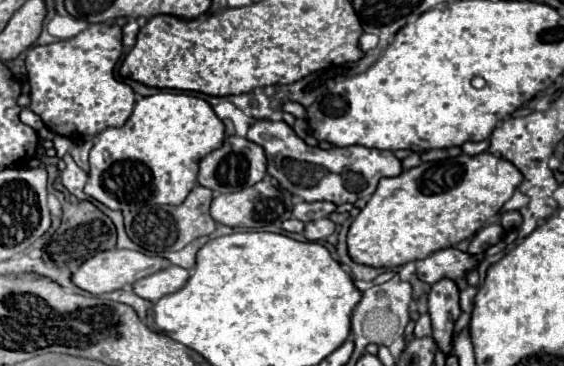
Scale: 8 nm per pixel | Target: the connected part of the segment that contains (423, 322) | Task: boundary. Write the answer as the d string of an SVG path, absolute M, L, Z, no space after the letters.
M421 315L415 323L415 337L427 337L431 335L431 321L429 321L429 315Z

